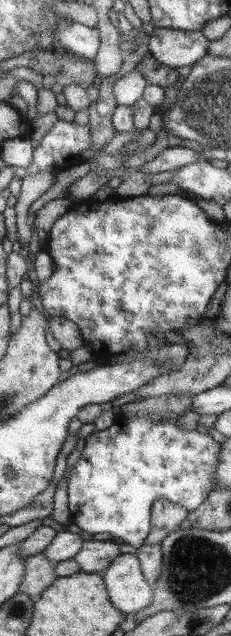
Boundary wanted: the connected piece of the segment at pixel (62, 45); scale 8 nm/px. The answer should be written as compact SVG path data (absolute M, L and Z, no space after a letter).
M59 19L57 29L53 31L53 41L56 50L94 60L101 40L96 28L81 23L66 24L63 19Z

